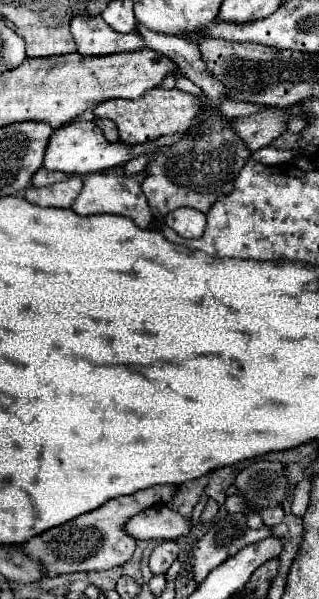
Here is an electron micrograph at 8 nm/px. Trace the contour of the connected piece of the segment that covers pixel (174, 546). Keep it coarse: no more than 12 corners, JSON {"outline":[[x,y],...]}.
{"outline":[[163,540],[149,558],[153,574],[177,560],[179,542]]}

